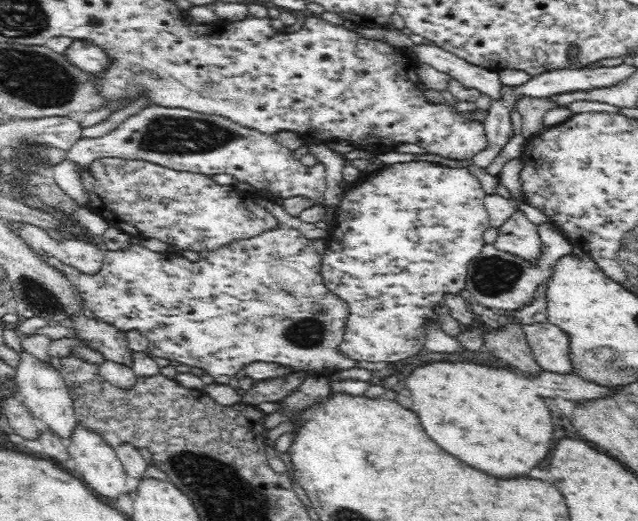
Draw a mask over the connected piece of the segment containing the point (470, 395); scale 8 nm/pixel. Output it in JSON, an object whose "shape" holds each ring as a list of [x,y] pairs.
{"shape":[[[432,361],[428,365],[416,367],[406,377],[407,393],[412,395],[413,408],[428,435],[448,453],[466,461],[468,465],[482,469],[496,477],[516,477],[526,475],[532,467],[536,467],[542,459],[548,457],[552,449],[554,423],[550,421],[550,411],[546,407],[546,397],[560,397],[570,401],[594,400],[609,397],[614,393],[613,387],[590,383],[573,374],[562,374],[550,371],[538,371],[536,375],[519,373],[506,367],[490,367],[474,361]]]}

